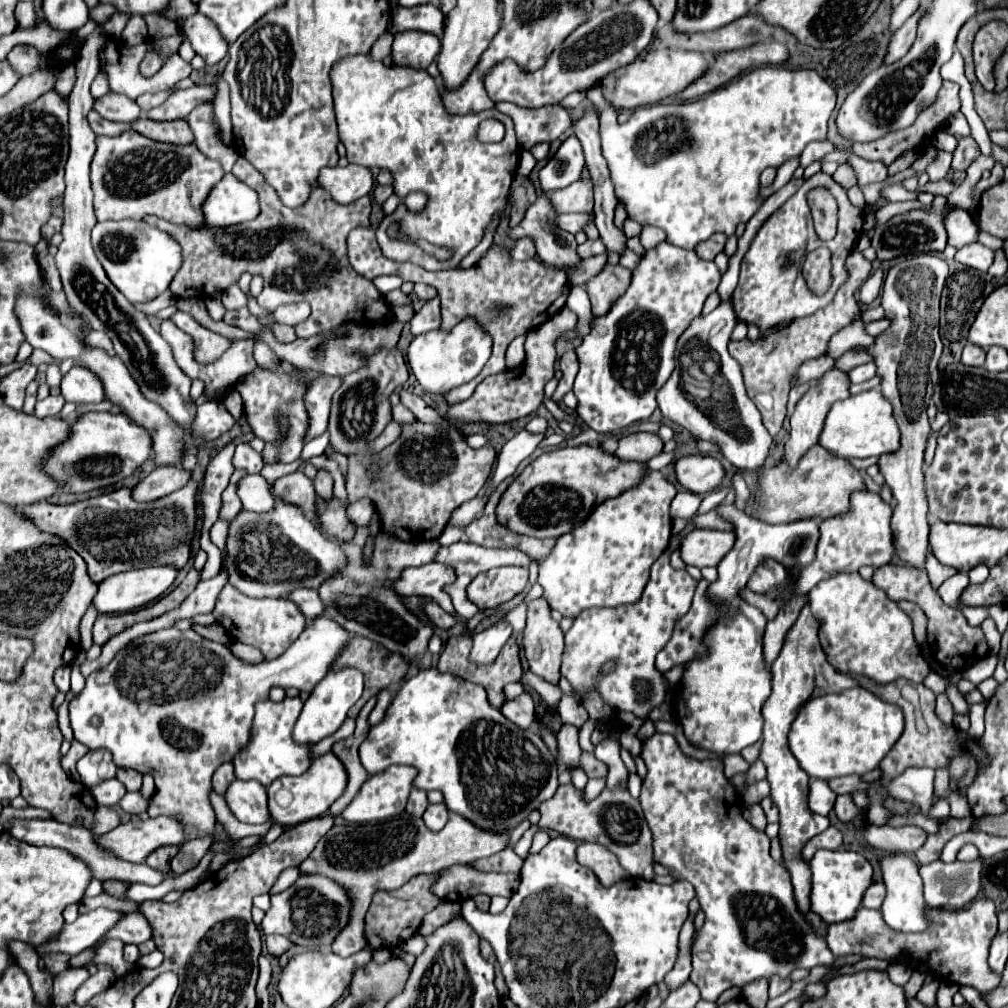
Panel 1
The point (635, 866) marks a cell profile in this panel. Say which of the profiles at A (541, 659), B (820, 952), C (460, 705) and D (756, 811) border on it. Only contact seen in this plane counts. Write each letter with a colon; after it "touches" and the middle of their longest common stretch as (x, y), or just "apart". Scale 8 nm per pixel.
A: apart
B: touches (648, 829)
C: touches (548, 798)
D: apart

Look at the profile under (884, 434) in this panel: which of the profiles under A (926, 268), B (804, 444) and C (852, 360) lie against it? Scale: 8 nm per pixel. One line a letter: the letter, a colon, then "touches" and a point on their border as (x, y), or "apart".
A: touches (895, 420)
B: touches (827, 415)
C: apart

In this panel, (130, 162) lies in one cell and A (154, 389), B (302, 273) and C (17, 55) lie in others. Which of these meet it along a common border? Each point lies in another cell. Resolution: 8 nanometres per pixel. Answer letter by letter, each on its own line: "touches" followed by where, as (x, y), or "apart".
A: touches (92, 205)
B: touches (173, 221)
C: apart

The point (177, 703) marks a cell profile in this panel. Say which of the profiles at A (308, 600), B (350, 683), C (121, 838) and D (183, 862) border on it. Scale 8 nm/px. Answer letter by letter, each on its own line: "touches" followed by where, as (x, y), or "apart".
A: touches (315, 617)
B: touches (318, 682)
C: touches (177, 818)
D: touches (200, 837)

